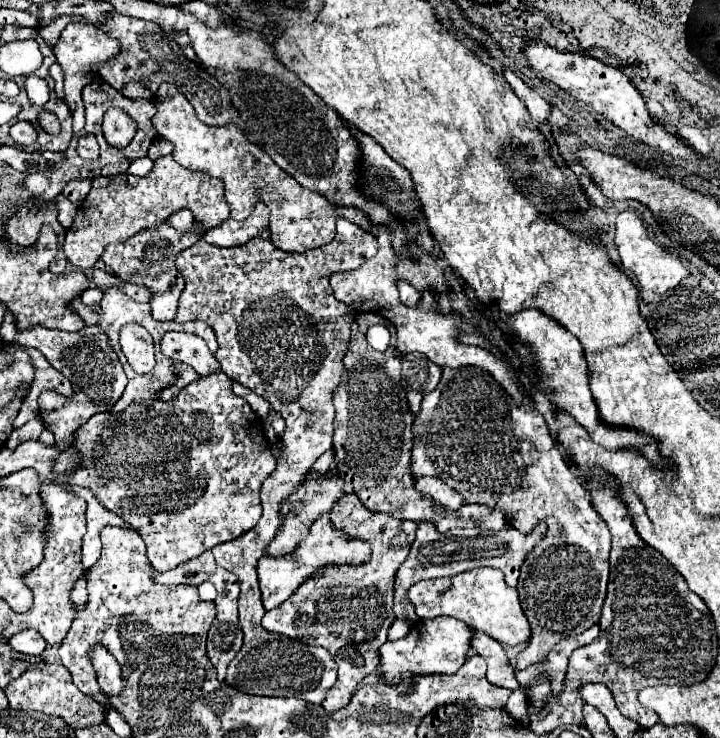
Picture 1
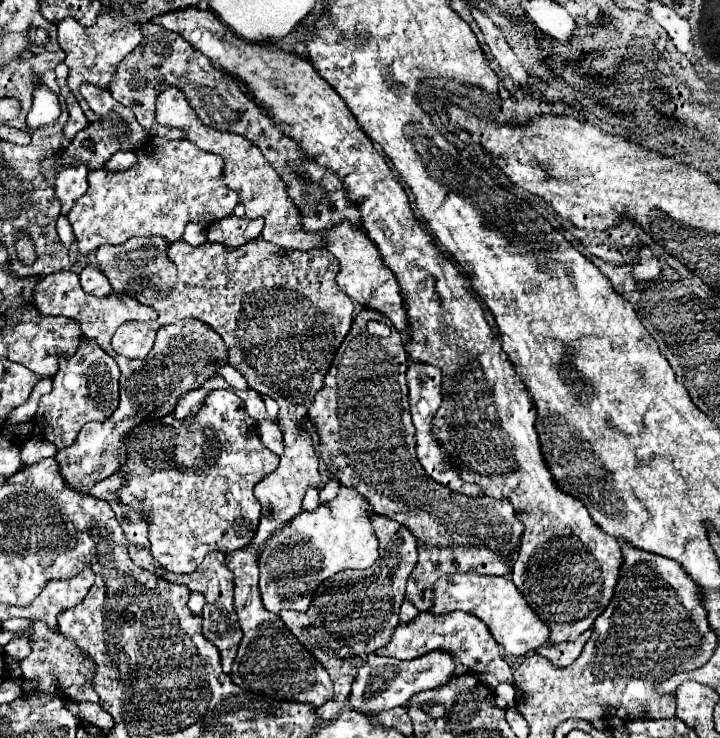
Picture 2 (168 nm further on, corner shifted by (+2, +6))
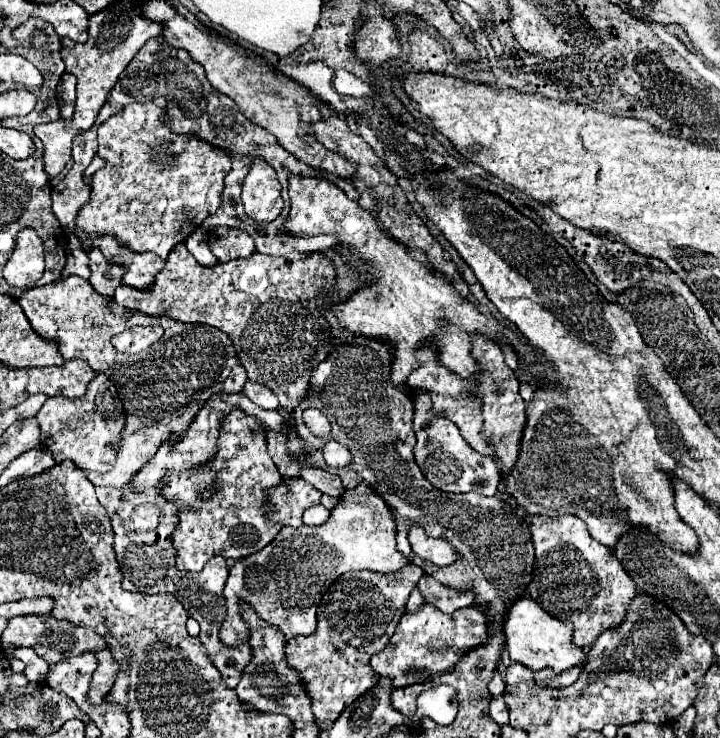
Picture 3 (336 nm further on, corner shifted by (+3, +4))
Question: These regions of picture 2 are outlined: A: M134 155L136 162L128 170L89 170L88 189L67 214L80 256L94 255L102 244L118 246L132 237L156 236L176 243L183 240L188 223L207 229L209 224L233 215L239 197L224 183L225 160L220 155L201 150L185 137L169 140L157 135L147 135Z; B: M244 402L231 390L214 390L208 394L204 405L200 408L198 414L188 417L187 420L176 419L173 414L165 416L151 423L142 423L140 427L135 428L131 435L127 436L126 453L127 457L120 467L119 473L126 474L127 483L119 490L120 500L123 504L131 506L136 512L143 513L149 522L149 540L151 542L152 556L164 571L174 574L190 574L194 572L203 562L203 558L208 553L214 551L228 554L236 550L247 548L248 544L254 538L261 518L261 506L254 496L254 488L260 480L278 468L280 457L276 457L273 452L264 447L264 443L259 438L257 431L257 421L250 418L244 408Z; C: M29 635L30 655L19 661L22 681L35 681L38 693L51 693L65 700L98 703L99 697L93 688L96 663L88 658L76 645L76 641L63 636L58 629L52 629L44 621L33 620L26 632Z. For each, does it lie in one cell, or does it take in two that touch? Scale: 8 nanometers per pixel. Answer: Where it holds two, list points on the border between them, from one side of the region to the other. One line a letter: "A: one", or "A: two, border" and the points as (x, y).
A: one
B: one
C: one

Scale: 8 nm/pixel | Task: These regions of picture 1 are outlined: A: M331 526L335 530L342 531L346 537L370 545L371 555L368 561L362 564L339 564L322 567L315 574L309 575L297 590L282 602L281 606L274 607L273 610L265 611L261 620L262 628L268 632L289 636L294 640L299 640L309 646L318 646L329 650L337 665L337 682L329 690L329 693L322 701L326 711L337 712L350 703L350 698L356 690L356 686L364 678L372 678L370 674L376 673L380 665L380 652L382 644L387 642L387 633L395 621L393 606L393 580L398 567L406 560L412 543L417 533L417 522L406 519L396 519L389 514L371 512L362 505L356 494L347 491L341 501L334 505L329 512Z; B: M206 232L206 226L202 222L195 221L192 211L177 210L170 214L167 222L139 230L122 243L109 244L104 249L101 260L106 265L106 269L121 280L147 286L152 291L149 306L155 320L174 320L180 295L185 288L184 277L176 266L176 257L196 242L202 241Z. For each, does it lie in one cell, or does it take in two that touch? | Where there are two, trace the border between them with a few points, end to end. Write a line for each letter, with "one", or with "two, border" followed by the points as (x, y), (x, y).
A: one
B: two, border (195, 221), (187, 231), (179, 231), (167, 222)

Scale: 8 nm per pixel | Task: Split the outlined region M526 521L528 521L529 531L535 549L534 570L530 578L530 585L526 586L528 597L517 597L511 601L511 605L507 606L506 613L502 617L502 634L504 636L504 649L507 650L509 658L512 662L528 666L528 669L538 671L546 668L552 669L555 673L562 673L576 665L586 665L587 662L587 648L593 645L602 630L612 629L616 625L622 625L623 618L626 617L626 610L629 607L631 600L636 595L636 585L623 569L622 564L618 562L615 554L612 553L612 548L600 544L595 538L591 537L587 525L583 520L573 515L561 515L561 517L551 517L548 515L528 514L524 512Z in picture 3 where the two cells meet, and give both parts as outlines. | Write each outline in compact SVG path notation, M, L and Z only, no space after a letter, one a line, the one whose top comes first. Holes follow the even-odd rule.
M526 512L524 516L535 549L534 570L530 585L526 586L528 598L553 618L570 622L575 646L587 649L602 630L622 625L627 607L636 595L635 582L618 562L612 548L592 538L585 522L578 517L551 517Z
M517 597L511 601L502 617L501 627L504 649L512 662L528 666L533 671L550 668L555 673L562 673L576 665L586 665L586 650L575 646L572 641L572 624L553 618L528 597Z

